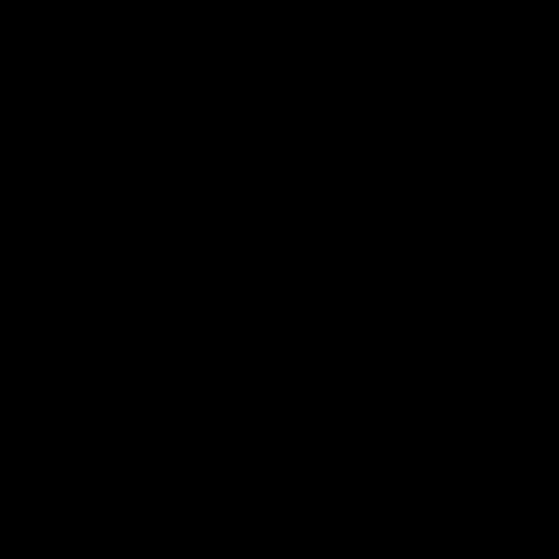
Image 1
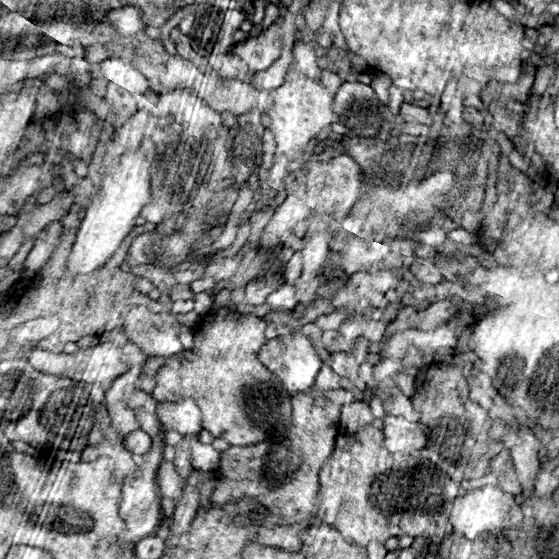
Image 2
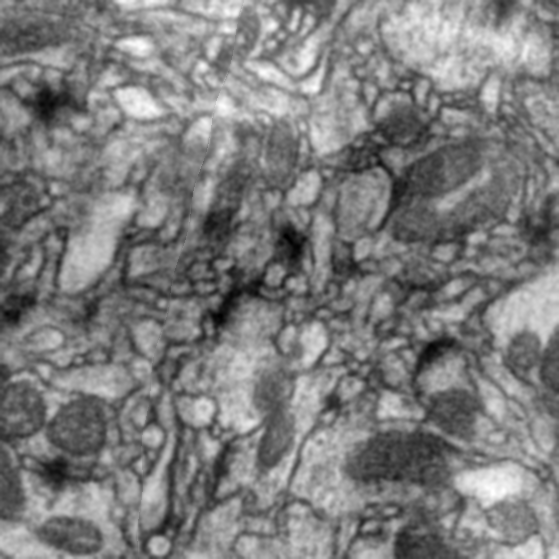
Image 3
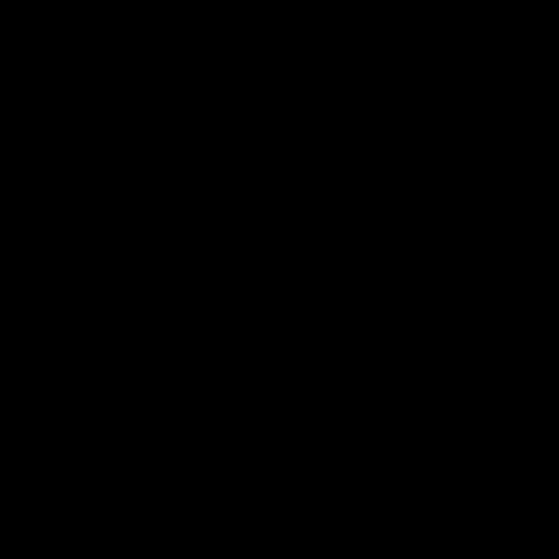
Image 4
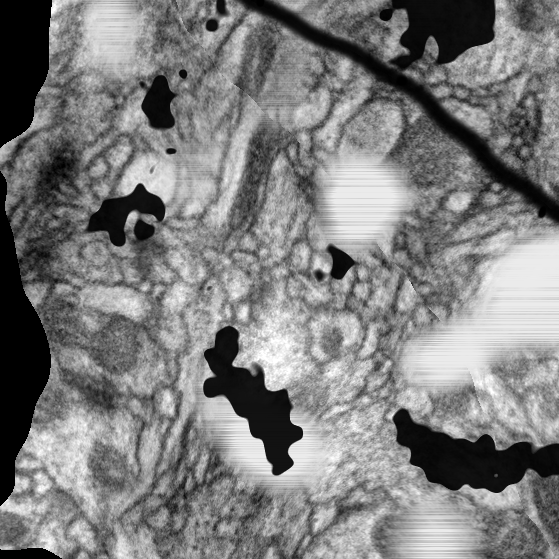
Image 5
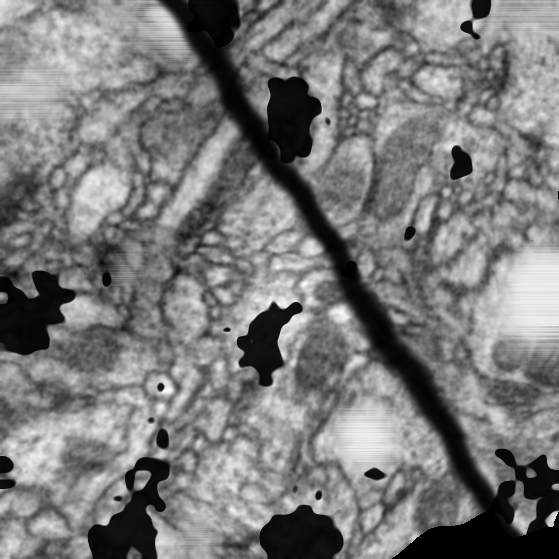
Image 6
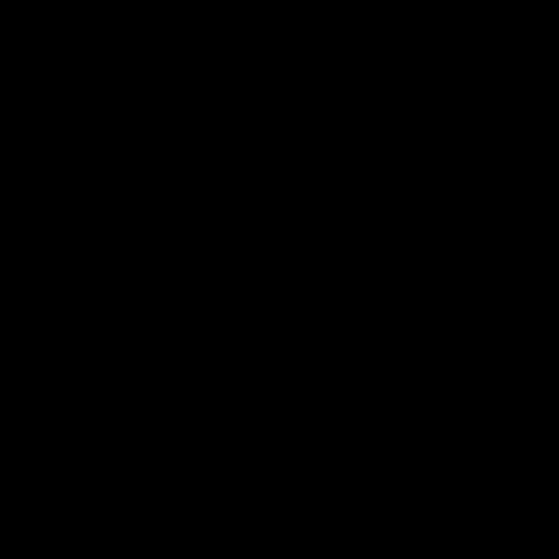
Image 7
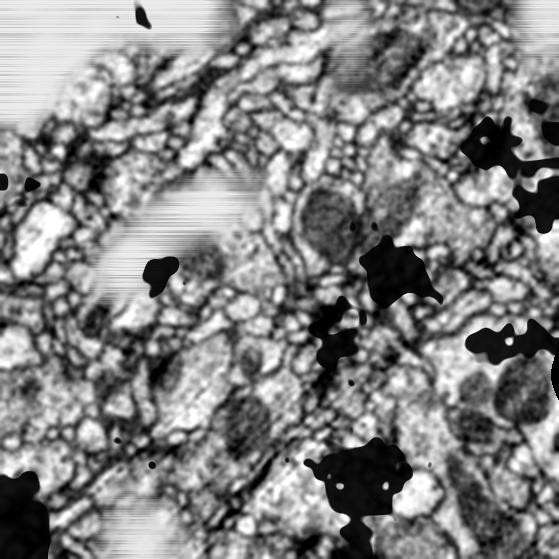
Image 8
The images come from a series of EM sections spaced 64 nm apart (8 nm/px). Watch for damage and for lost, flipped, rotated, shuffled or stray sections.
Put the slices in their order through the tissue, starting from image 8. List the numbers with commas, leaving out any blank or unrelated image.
8, 6, 5, 3, 2

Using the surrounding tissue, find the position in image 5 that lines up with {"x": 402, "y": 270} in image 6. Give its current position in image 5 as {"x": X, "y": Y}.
{"x": 426, "y": 239}

